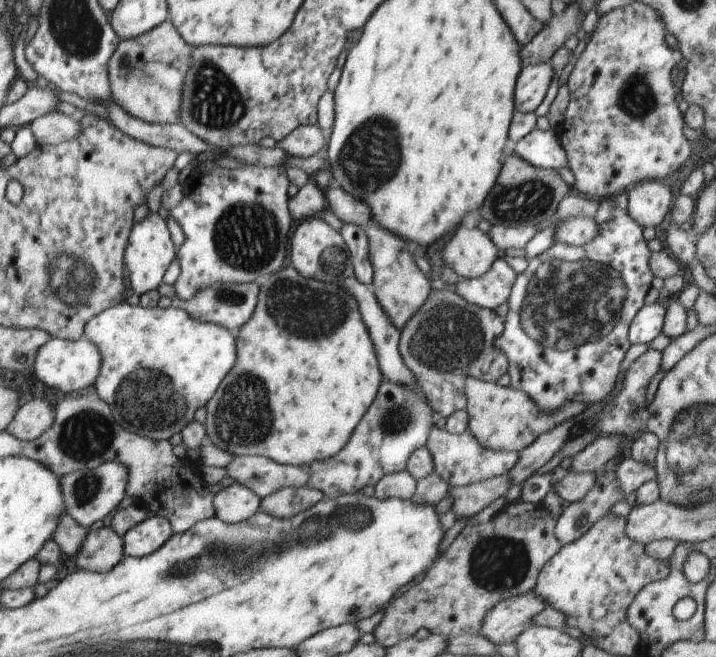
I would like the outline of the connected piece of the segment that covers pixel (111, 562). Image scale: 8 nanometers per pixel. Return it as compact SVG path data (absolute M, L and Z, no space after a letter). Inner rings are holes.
M112 527L89 530L74 556L76 566L87 571L110 572L124 556L124 540Z

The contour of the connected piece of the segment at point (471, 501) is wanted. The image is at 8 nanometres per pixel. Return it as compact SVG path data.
M504 474L466 486L448 486L448 497L453 500L450 510L454 512L456 520L472 518L504 496L511 484L510 476Z

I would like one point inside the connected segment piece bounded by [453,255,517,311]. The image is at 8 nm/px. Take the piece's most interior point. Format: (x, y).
(489, 291)

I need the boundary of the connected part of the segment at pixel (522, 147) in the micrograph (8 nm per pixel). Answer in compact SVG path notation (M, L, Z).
M537 127L516 142L514 155L527 160L536 168L560 170L568 166L568 156L556 136L557 129L540 130Z

